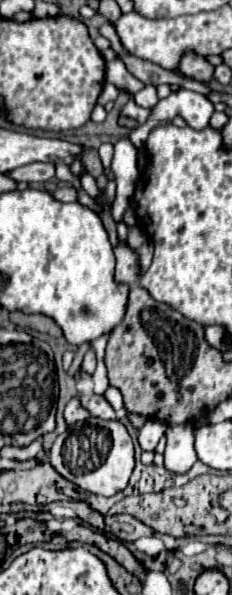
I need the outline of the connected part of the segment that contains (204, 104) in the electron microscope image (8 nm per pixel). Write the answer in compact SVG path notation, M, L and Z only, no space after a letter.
M180 89L178 93L172 93L168 95L166 99L158 101L158 105L152 109L152 115L150 119L144 123L144 125L138 125L130 135L128 139L132 141L132 145L136 149L140 149L148 137L148 133L162 121L170 121L174 119L176 115L184 117L184 121L192 127L192 129L204 129L208 127L208 121L214 113L214 105L200 93L194 93L194 91L186 91L186 89Z

